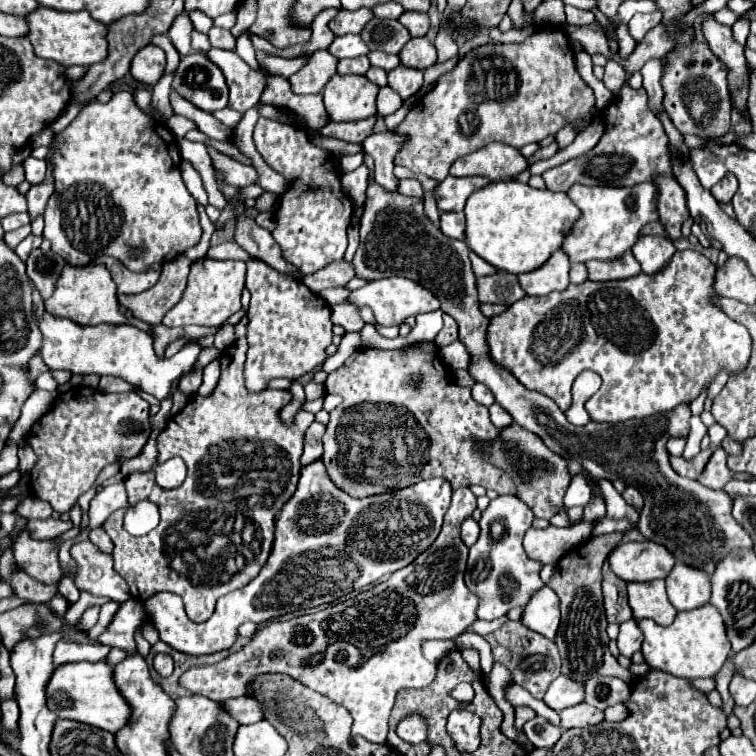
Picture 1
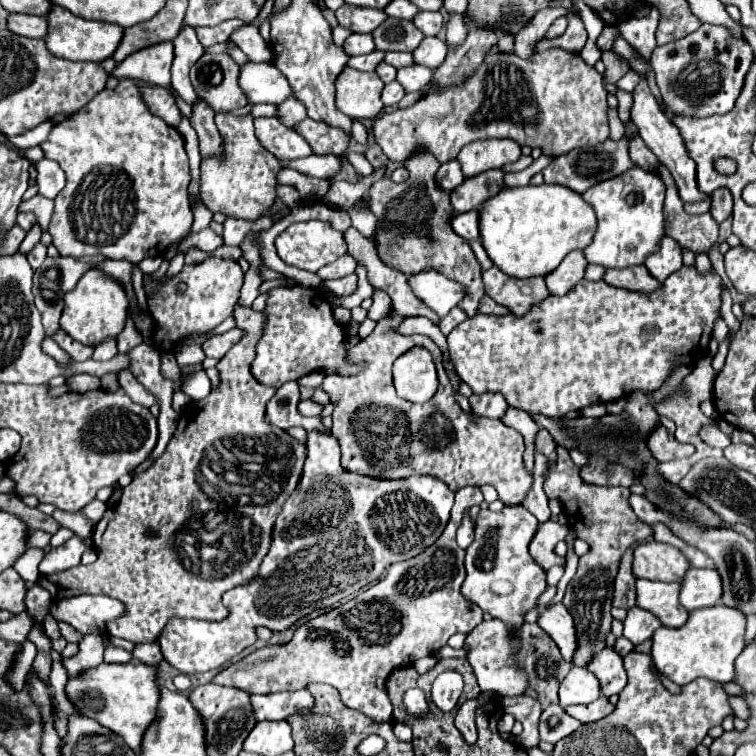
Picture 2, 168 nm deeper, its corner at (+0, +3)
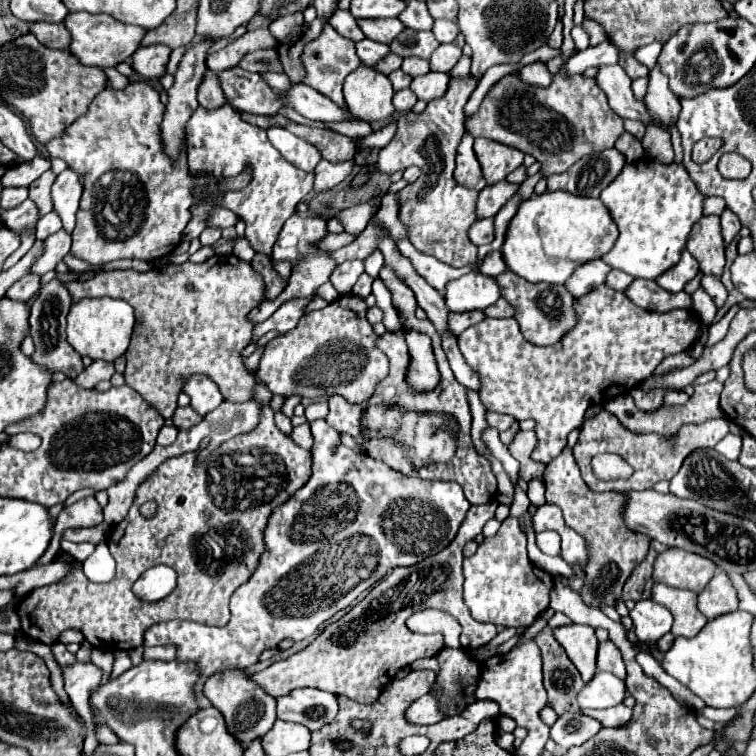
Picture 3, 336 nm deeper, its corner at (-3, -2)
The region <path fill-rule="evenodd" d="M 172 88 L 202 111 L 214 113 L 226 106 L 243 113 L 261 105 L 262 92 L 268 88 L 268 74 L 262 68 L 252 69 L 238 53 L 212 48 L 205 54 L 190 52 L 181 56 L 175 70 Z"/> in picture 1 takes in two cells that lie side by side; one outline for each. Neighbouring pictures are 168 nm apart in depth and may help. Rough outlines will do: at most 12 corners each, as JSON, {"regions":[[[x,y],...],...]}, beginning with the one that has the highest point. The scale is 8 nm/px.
{"regions":[[[212,48],[229,88],[227,107],[261,105],[268,74],[238,53]],[[181,56],[172,88],[202,111],[229,104],[220,66]]]}

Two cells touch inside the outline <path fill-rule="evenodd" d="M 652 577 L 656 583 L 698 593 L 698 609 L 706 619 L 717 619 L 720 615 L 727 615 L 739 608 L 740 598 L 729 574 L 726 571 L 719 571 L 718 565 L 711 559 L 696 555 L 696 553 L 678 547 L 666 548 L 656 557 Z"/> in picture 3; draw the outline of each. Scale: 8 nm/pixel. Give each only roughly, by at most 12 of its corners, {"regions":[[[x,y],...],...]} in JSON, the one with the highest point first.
{"regions":[[[671,547],[656,557],[656,583],[701,593],[711,559]],[[726,571],[698,593],[698,609],[717,619],[739,608]]]}

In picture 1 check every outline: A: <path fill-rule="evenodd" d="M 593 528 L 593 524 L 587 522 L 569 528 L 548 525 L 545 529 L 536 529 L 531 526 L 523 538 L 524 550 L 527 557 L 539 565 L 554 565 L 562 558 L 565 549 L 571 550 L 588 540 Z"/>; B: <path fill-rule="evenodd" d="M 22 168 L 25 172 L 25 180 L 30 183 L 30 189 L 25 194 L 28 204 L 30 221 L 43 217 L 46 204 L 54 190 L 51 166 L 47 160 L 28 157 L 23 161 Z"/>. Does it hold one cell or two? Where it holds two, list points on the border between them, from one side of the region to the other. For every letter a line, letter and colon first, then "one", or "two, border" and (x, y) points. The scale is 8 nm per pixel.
A: one
B: two, border (48, 165), (46, 167), (46, 177), (43, 181), (30, 186)

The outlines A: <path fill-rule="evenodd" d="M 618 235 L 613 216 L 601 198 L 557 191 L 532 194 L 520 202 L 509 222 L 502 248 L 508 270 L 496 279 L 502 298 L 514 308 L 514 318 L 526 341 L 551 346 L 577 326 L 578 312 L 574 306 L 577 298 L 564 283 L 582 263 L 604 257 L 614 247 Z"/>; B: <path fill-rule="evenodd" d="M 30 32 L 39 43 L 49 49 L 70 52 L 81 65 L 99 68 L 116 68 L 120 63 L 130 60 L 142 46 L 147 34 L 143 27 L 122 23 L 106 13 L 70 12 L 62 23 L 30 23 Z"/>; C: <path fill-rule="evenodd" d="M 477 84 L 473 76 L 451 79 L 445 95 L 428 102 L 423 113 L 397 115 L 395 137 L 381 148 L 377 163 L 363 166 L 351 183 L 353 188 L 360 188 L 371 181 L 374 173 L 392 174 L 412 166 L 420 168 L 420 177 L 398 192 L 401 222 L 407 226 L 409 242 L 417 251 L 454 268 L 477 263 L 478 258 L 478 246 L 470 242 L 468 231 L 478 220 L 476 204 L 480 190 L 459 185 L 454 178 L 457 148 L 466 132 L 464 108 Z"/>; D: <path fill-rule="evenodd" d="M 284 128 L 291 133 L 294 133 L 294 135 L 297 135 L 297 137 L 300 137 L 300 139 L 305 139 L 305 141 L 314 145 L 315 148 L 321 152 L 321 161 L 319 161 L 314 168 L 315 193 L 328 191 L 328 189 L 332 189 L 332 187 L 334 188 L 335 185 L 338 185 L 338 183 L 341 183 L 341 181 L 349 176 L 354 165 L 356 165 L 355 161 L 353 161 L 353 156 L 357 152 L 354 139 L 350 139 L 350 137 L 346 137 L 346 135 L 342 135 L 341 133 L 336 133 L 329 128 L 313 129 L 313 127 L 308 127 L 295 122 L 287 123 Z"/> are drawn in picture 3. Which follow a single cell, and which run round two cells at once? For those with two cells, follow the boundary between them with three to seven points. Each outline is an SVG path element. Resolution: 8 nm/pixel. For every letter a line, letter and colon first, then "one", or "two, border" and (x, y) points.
A: two, border (508, 270), (512, 270), (531, 282), (543, 281), (563, 284)
B: two, border (64, 22), (63, 24), (68, 30), (71, 39), (68, 46), (70, 51)
C: one
D: two, border (322, 158), (324, 157), (332, 162), (352, 160)

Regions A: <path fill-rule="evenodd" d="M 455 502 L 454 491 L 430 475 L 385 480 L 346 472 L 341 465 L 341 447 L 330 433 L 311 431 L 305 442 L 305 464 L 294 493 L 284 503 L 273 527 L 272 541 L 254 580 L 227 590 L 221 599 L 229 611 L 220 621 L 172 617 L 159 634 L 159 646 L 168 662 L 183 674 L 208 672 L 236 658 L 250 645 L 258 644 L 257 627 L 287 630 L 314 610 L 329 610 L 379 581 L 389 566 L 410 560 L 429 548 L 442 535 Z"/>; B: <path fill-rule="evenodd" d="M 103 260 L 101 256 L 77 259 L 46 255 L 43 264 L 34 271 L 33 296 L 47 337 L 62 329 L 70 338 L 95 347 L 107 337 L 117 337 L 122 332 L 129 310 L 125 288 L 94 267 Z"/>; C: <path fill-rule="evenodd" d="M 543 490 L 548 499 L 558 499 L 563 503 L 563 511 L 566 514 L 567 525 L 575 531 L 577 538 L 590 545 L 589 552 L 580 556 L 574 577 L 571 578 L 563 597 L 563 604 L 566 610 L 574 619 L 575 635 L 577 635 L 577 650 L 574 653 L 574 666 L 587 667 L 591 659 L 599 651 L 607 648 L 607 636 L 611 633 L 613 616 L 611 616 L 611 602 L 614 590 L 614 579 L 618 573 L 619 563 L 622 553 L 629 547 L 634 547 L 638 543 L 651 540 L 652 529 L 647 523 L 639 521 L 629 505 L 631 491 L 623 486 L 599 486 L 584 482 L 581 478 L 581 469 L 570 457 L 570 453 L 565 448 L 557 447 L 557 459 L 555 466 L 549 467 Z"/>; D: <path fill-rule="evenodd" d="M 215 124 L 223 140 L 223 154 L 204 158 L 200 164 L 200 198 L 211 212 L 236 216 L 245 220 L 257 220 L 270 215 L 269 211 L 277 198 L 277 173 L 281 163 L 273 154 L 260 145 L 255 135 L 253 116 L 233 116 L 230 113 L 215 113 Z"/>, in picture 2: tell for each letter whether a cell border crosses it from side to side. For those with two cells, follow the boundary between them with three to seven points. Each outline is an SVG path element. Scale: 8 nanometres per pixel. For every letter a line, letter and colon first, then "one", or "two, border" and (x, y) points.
A: one
B: two, border (93, 267), (89, 268), (62, 298), (63, 306), (58, 318), (59, 328)
C: one
D: one

